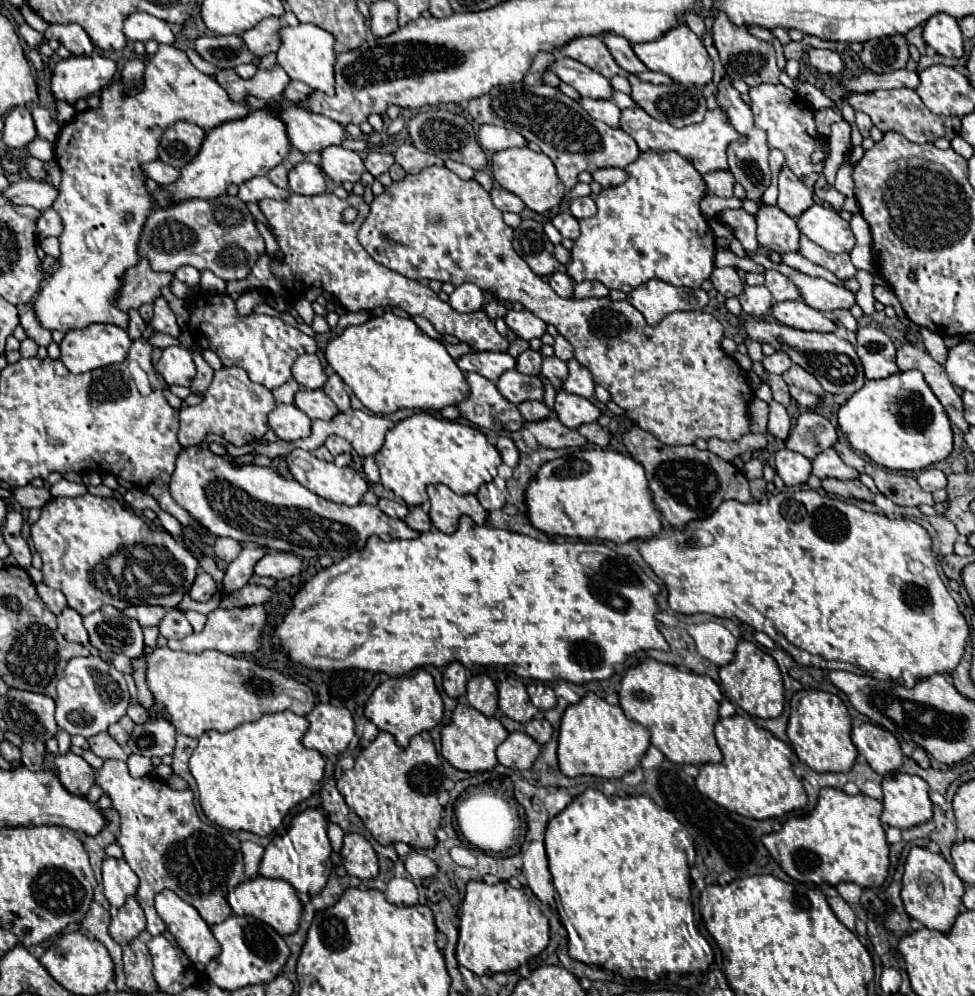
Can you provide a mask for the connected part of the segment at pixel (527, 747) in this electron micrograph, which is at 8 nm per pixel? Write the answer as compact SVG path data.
M524 732L508 734L508 738L496 748L498 762L516 770L530 768L538 754L540 754L540 746Z

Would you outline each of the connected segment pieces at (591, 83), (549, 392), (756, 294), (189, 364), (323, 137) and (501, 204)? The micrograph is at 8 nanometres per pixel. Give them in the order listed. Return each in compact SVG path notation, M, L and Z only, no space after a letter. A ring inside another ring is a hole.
M556 58L550 64L550 72L554 72L562 82L576 88L582 96L590 98L612 98L612 86L610 82L600 76L598 72L590 70L588 66L572 60L572 58Z
M539 375L539 378L542 380L543 385L544 385L543 402L553 412L554 411L555 398L556 398L556 394L557 394L556 390L551 385L551 383L546 378L544 378L542 375Z
M744 286L742 294L738 296L740 298L740 304L742 304L742 310L748 314L748 316L754 316L754 318L764 318L768 312L770 312L770 306L772 306L772 294L764 288L764 286Z
M170 346L170 348L162 350L162 358L158 360L156 370L162 374L162 378L166 380L168 386L172 386L172 384L190 386L190 382L196 374L192 356L182 346Z
M282 100L280 118L286 124L292 146L296 146L300 152L316 152L326 146L340 146L346 140L346 130L342 124L314 114L294 102Z
M492 188L490 196L492 196L494 206L498 210L502 210L502 212L516 212L516 214L520 214L526 208L526 204L516 194L512 194L512 192L504 190L504 188Z

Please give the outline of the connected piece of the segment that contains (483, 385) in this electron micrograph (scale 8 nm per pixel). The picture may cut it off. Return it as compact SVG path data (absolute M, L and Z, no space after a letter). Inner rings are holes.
M466 372L464 374L470 386L470 394L466 400L458 404L458 410L462 418L472 422L474 426L488 428L488 430L520 430L524 424L522 414L518 412L518 406L508 402L490 382L488 378Z

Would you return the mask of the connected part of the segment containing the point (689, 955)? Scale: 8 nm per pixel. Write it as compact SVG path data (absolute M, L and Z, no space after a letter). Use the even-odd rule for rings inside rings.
M586 790L584 794L576 796L572 804L568 804L554 820L550 820L546 830L546 856L552 872L552 882L556 886L556 904L560 921L567 930L568 953L571 958L588 965L600 966L604 970L616 972L622 978L642 978L654 980L660 974L698 974L708 971L714 962L715 951L712 945L698 930L693 915L691 901L692 882L690 868L696 857L694 842L680 821L674 818L672 812L654 804L648 796L604 796L600 790Z

